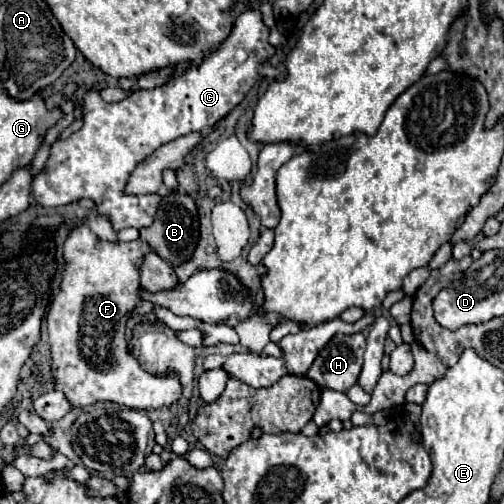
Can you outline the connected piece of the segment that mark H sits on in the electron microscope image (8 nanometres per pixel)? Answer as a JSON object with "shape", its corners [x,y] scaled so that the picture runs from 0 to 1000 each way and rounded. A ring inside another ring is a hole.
{"shape":[[[669,661],[629,704],[609,748],[621,752],[633,768],[688,776],[708,760],[720,724],[724,669],[720,661],[677,665]]]}

